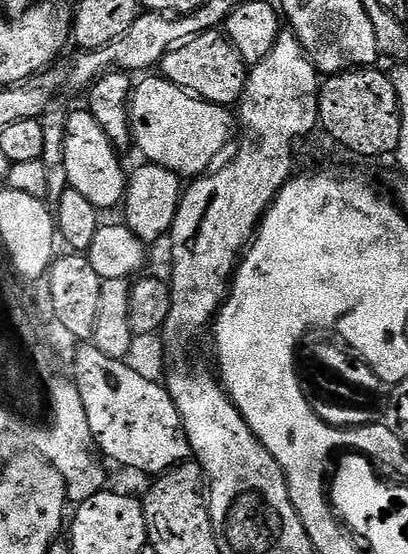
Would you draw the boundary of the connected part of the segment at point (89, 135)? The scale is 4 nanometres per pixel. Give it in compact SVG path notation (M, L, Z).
M70 110L66 117L66 136L63 140L64 168L67 169L68 186L75 193L87 197L91 205L97 207L98 212L105 213L112 207L120 208L125 197L127 182L126 168L121 168L118 148L99 129L99 121L89 110Z

